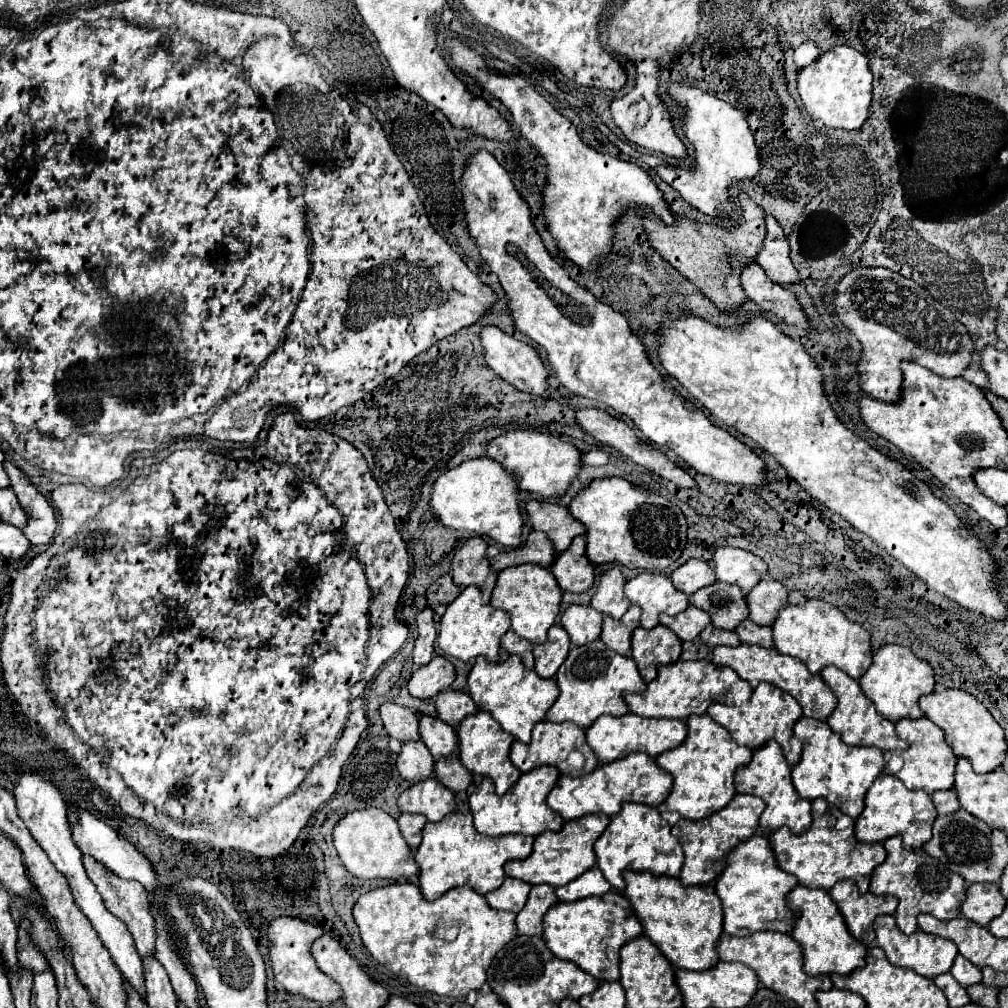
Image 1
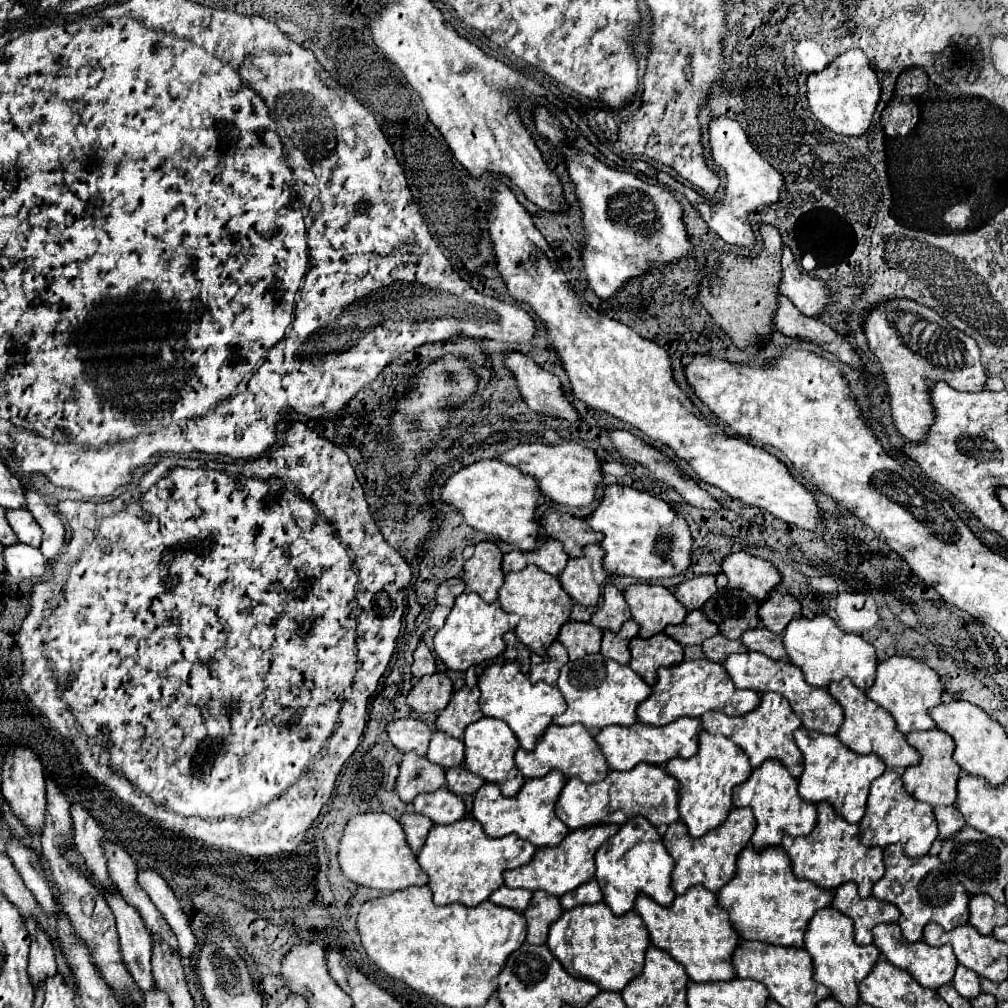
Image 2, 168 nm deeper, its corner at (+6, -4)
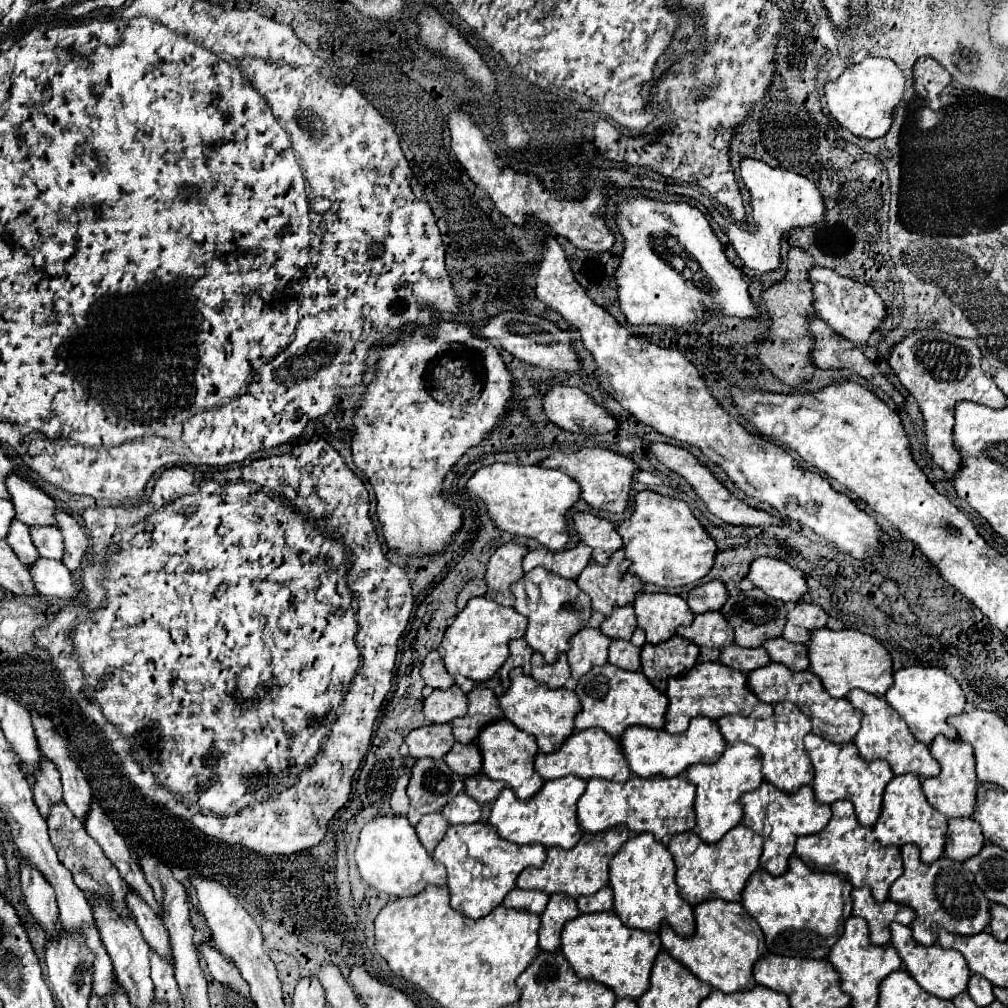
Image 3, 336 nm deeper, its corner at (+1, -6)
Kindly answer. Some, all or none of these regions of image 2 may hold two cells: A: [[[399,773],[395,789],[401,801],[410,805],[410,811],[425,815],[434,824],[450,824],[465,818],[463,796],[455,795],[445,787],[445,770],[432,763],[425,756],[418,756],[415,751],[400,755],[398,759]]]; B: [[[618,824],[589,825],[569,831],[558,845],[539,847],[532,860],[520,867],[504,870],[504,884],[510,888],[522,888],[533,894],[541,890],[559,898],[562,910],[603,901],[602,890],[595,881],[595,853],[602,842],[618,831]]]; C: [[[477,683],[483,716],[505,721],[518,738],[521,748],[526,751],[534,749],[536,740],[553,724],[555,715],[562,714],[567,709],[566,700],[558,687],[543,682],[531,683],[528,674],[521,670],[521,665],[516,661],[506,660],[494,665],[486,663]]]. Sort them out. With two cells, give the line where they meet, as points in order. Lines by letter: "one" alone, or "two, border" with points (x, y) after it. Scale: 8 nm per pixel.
A: two, border (444, 787), (440, 786), (430, 792), (420, 792), (411, 801), (411, 804)
B: two, border (593, 878), (582, 882), (558, 897)
C: one

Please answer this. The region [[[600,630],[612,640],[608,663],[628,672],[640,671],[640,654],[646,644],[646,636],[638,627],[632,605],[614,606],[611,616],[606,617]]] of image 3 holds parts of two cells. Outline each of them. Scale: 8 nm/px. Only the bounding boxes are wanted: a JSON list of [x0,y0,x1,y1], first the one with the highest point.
[[600,605,637,640],[608,626,645,672]]

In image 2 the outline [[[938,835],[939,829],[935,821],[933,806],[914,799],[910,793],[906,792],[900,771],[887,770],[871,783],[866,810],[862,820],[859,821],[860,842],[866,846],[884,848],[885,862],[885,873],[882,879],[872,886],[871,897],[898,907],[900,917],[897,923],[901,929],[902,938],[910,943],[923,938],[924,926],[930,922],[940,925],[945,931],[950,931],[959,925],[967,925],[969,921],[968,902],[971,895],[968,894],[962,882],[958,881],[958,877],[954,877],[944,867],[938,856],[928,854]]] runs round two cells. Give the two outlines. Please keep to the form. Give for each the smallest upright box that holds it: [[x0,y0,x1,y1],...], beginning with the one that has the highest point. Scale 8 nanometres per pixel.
[[859,770,938,859],[871,844,970,943]]

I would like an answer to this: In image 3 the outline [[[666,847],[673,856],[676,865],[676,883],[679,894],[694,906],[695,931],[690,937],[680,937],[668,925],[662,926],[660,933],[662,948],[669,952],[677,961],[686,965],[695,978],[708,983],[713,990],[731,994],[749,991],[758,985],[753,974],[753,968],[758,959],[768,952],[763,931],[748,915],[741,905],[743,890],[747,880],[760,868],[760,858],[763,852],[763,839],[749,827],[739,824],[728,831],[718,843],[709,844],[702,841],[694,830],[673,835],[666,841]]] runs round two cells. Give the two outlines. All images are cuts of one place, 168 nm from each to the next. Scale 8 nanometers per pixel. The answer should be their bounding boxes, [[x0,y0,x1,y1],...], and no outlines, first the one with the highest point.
[[666,824,763,906],[660,899,768,994]]

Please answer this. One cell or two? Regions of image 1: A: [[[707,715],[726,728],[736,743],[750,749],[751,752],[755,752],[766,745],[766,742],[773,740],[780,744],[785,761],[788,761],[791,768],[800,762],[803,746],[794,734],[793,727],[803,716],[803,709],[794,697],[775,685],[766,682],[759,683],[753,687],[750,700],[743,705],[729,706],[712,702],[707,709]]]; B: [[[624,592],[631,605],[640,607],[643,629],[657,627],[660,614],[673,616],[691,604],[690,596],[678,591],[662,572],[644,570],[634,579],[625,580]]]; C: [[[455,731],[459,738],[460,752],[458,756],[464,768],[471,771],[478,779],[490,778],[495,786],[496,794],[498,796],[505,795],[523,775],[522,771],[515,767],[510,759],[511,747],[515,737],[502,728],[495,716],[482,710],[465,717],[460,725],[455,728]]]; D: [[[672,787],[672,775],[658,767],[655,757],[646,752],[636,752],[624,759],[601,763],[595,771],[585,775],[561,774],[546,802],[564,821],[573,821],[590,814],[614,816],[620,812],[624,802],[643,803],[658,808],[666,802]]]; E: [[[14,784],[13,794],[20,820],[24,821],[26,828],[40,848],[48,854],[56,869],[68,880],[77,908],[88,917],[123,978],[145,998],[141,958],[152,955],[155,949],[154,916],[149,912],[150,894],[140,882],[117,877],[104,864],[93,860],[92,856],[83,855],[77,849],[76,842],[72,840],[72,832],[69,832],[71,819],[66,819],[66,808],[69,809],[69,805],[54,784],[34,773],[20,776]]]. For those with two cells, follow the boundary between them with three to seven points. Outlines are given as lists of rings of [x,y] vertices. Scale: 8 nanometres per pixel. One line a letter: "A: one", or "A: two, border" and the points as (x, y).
A: one
B: one
C: one
D: one
E: two, border (84, 855), (82, 864), (87, 876), (107, 909), (125, 925), (134, 948), (141, 957)

